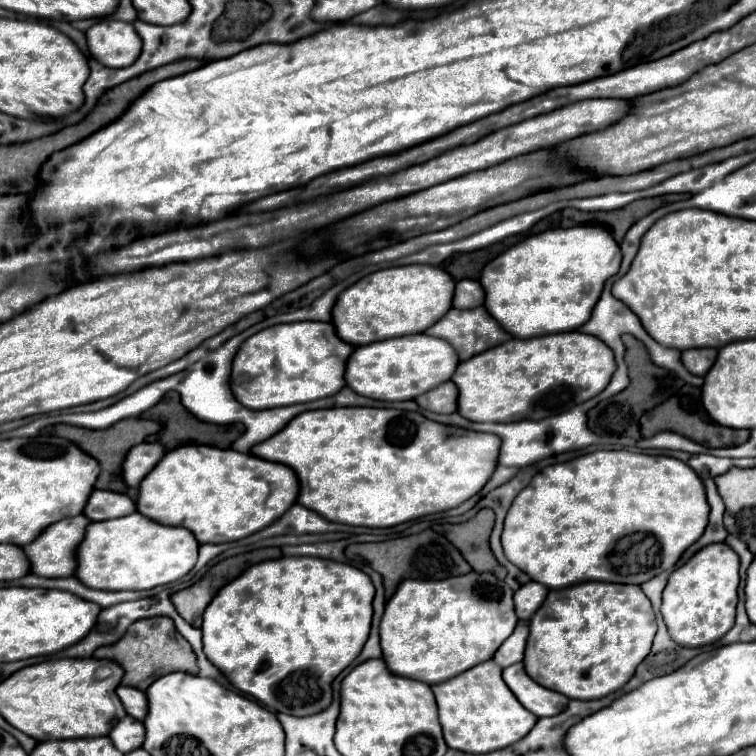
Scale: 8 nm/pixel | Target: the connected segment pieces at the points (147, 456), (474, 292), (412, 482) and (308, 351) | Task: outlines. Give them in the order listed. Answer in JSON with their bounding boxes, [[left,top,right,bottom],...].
[[122,443,166,487],[454,279,484,309],[252,407,502,527],[232,321,354,409]]

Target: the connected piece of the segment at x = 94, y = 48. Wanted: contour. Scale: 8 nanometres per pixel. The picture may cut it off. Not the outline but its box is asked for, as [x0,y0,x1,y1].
[86,19,142,69]

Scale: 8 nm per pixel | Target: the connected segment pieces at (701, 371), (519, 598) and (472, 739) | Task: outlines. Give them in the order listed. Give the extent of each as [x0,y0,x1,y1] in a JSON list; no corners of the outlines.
[[682,349,716,377],[514,581,548,621],[432,659,538,753]]

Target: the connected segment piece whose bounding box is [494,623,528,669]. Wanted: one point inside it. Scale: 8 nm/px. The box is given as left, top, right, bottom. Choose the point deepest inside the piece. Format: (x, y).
(511, 651)

